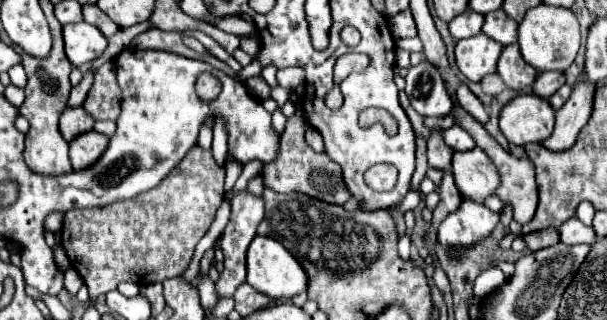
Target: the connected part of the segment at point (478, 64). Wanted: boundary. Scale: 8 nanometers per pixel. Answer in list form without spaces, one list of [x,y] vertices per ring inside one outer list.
[[[484,33],[456,43],[456,65],[470,81],[482,81],[482,77],[496,73],[496,63],[502,53],[502,45]]]

